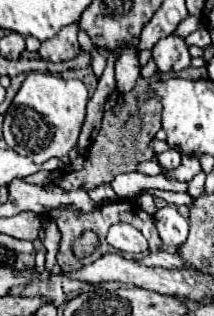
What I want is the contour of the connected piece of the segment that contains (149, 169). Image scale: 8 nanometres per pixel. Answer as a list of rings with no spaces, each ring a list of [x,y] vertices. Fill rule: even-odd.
[[[150,159],[150,161],[140,163],[138,165],[138,171],[144,173],[144,175],[160,175],[160,173],[164,173],[164,167],[156,159]]]

